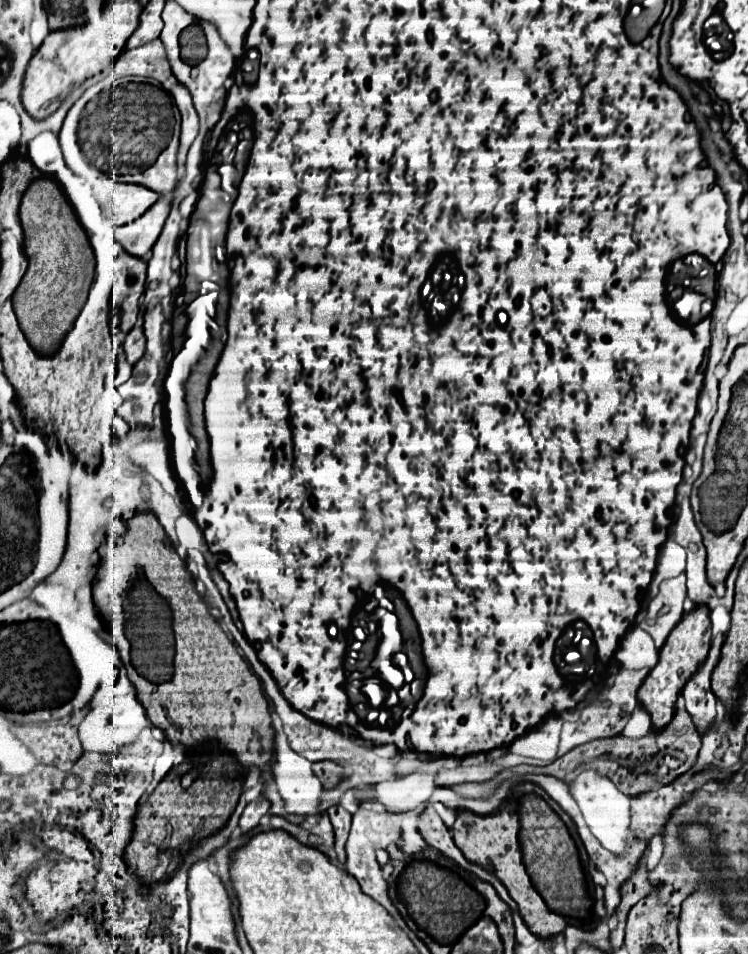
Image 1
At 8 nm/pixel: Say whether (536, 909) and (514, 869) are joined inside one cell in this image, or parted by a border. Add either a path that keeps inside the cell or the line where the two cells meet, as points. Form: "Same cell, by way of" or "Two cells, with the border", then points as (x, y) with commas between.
Same cell, by way of (524, 890)

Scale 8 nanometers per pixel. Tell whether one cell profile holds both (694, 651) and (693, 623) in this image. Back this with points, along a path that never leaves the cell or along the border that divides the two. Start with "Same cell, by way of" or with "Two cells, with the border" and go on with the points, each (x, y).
Same cell, by way of (688, 636)

